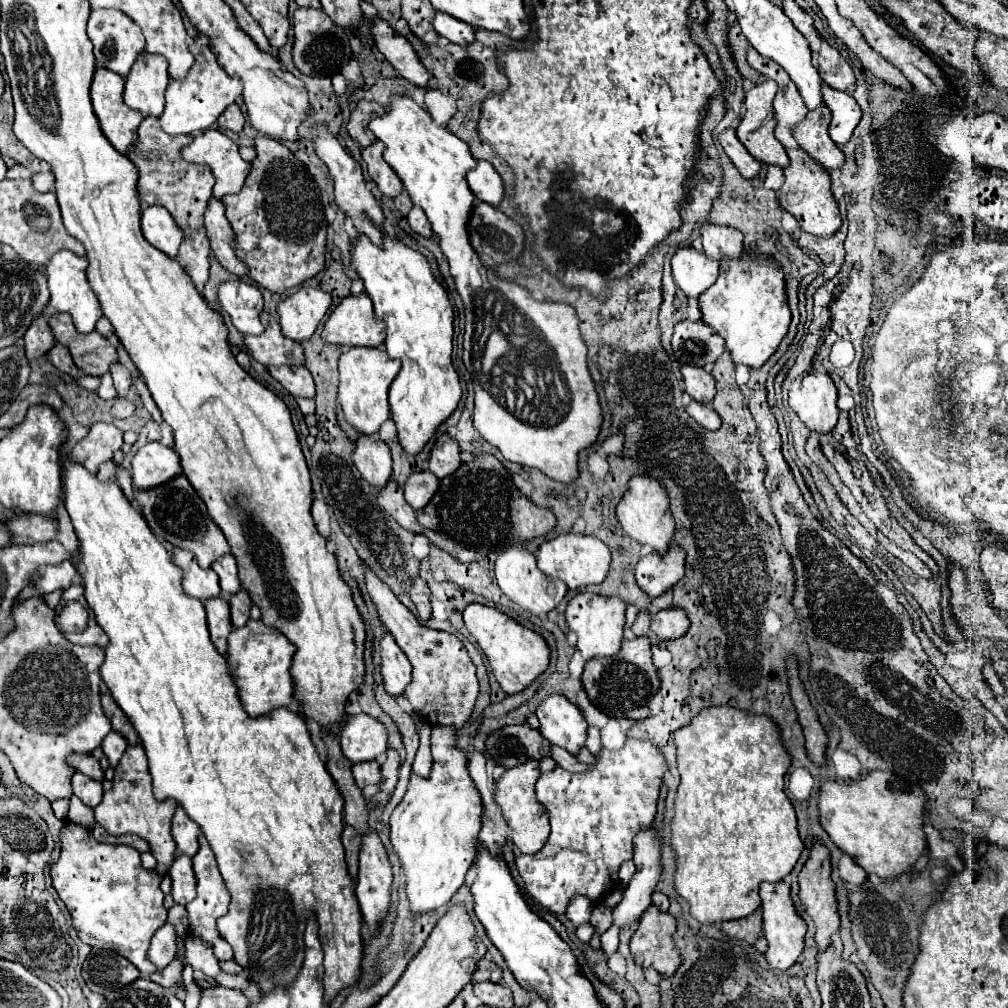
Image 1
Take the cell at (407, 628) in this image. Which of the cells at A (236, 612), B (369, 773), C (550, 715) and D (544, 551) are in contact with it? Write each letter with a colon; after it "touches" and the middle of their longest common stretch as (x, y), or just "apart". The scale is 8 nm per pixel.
A: apart
B: apart
C: apart
D: apart

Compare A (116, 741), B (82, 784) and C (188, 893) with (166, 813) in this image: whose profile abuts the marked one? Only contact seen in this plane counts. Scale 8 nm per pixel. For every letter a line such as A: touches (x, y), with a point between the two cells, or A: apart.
A: touches (121, 756)
B: touches (100, 801)
C: touches (172, 862)

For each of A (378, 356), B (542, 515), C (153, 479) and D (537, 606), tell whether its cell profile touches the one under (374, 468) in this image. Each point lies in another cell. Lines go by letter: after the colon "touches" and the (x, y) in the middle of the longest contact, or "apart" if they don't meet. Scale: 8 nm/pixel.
A: touches (368, 435)
B: touches (385, 485)
C: apart
D: apart

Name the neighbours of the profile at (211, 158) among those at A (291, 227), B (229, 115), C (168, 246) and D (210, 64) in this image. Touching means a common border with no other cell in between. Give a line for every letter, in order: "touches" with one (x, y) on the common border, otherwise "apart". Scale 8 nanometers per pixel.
A: touches (242, 185)
B: touches (221, 130)
C: apart
D: touches (203, 131)

